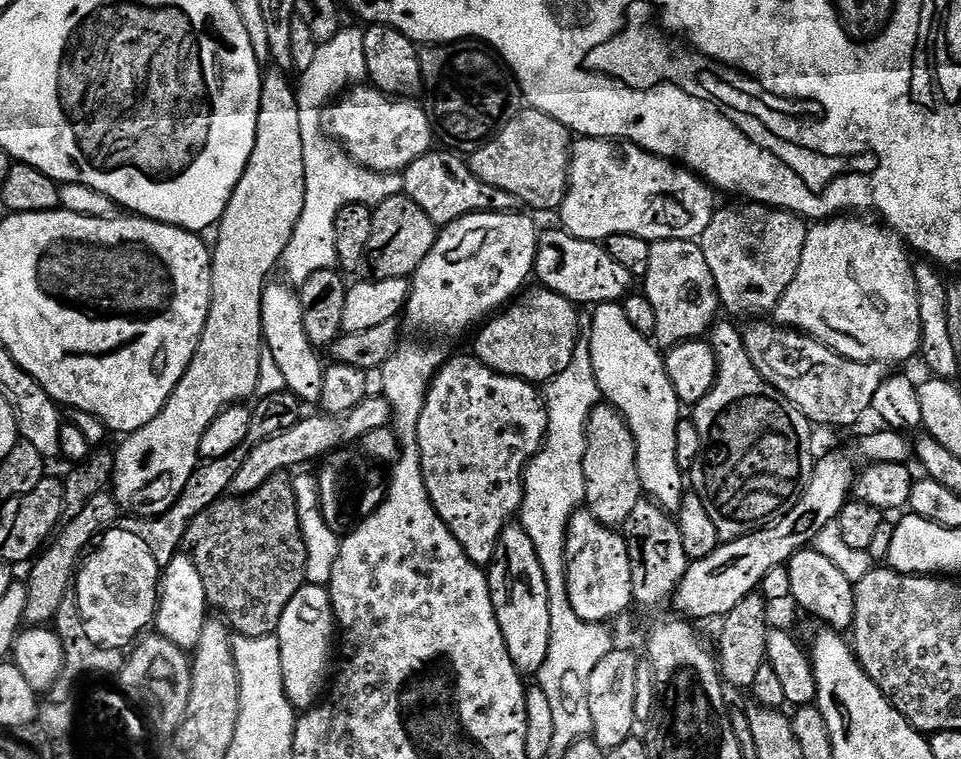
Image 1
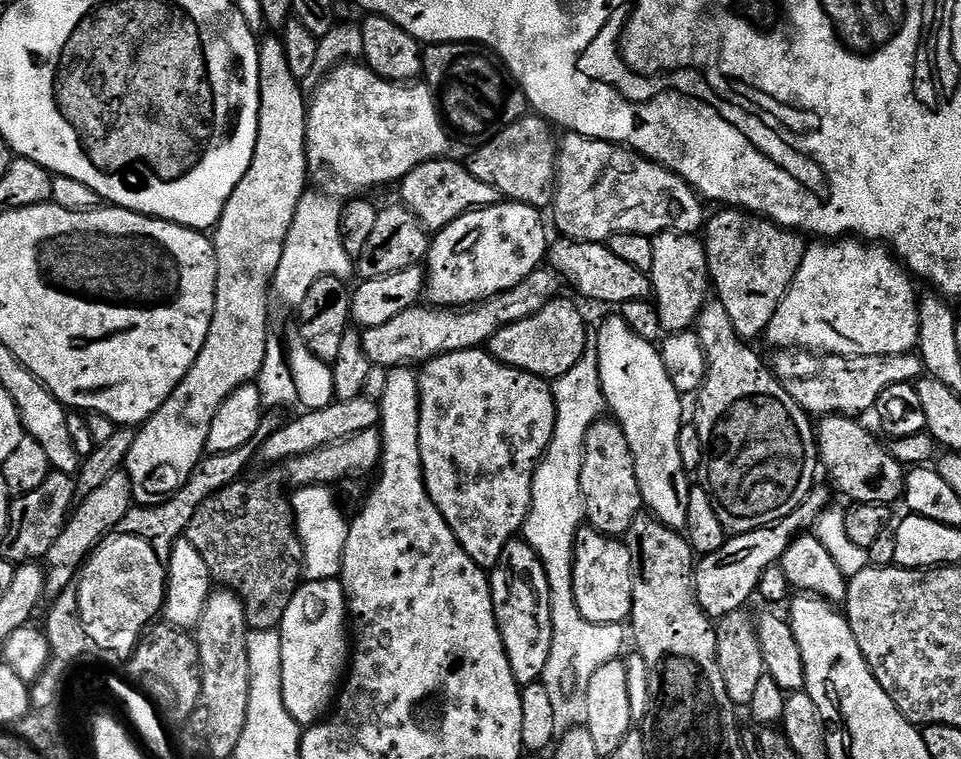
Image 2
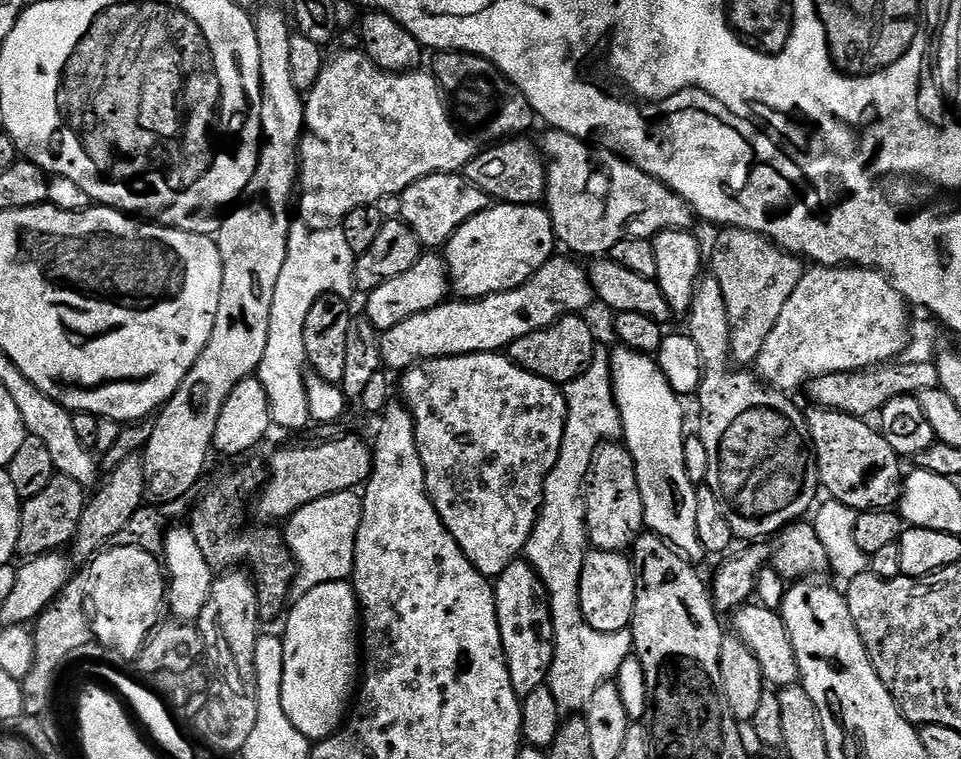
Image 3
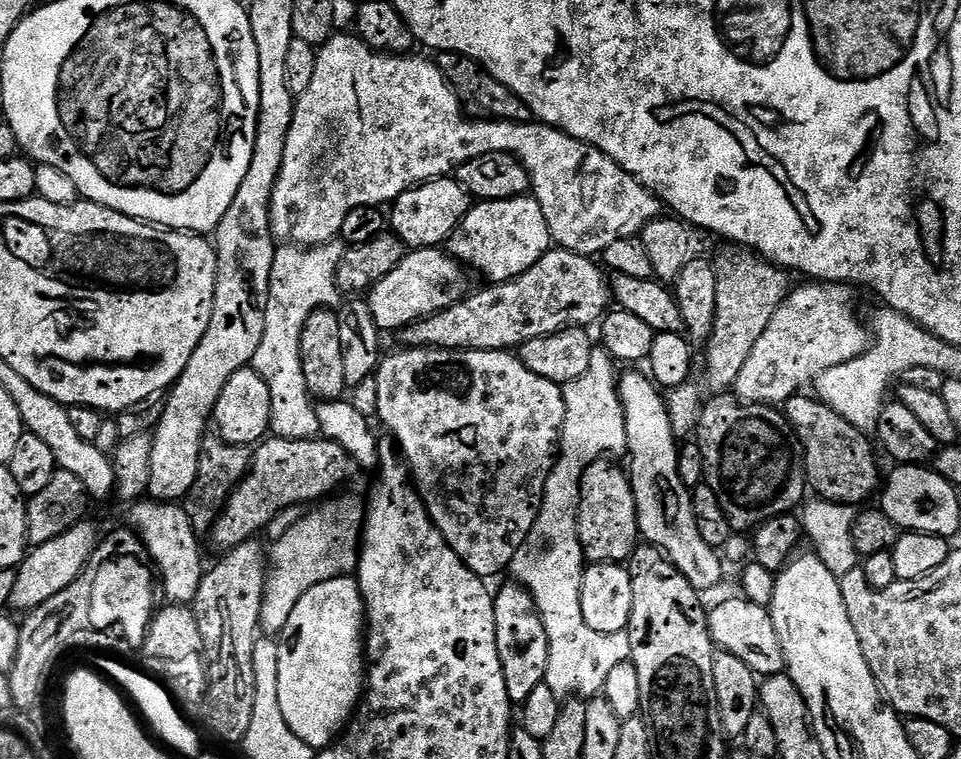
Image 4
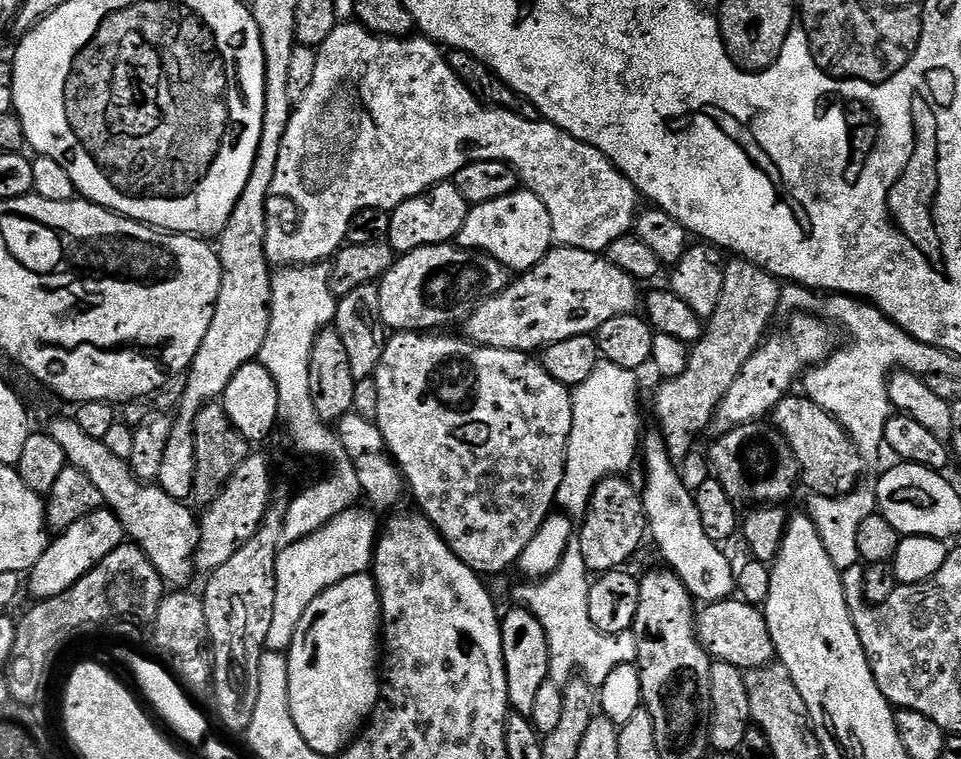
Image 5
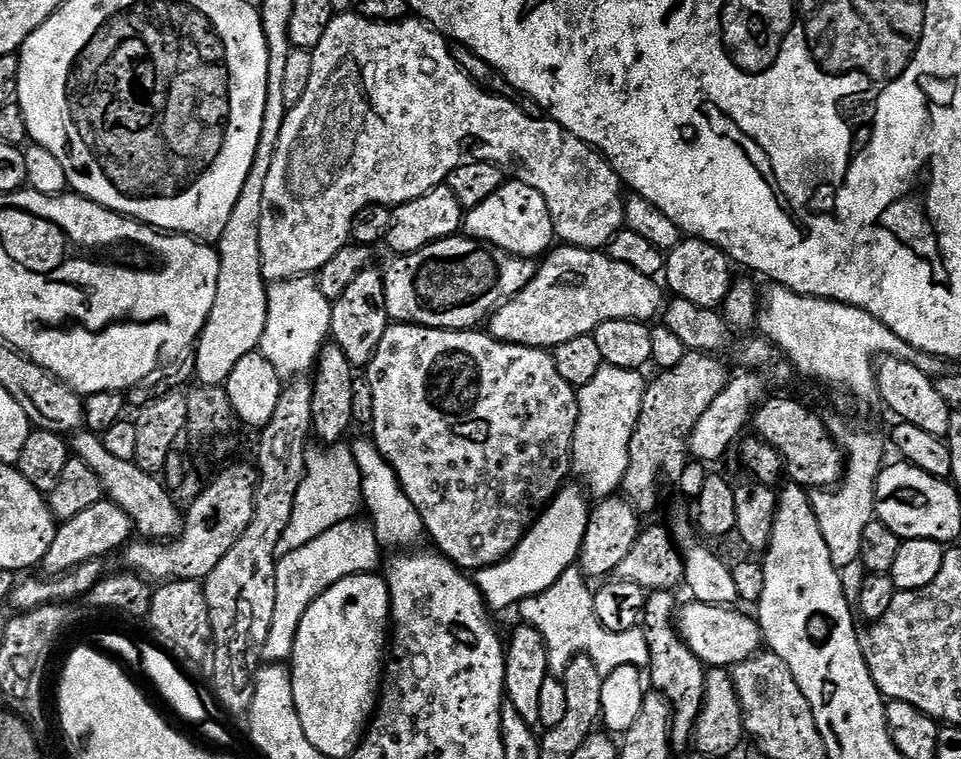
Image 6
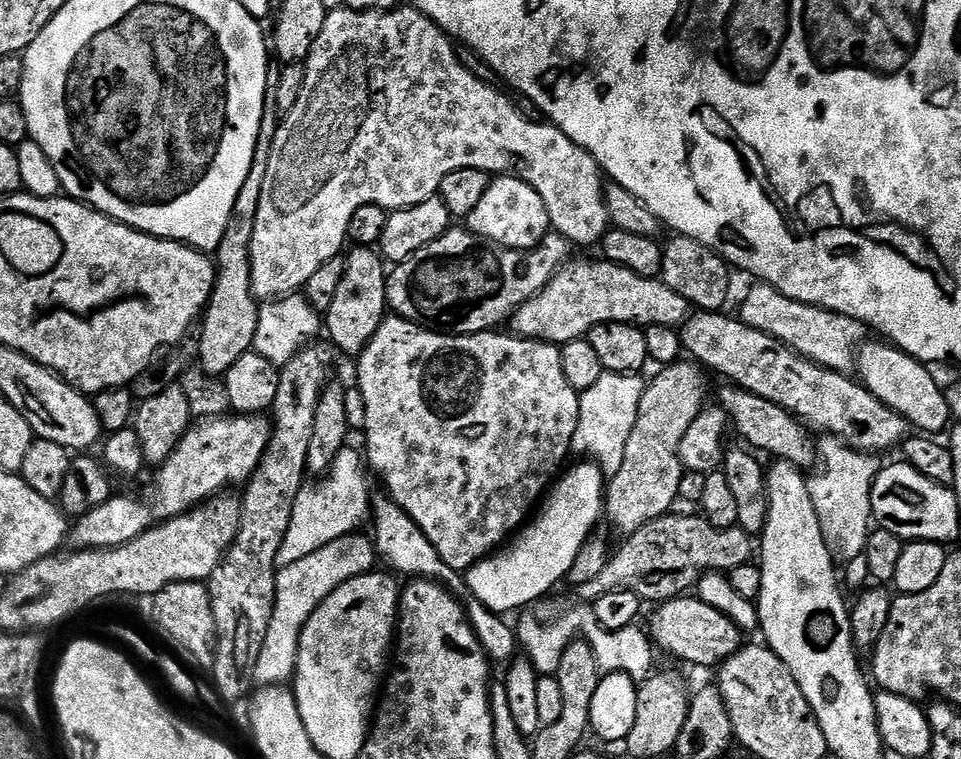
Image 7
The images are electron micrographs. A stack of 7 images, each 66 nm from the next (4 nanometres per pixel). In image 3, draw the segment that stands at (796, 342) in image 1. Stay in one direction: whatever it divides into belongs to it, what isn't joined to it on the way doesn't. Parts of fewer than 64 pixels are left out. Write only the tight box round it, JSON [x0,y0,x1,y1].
[806,362,939,418]

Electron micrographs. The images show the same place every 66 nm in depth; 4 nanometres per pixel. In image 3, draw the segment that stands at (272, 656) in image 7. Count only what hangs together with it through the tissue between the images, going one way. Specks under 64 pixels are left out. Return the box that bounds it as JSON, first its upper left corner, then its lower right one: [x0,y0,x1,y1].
[284,490,363,597]

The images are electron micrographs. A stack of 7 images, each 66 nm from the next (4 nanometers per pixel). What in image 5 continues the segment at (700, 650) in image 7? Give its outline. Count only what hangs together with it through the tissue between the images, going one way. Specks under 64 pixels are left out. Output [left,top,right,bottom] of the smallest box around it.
[696,598,777,670]

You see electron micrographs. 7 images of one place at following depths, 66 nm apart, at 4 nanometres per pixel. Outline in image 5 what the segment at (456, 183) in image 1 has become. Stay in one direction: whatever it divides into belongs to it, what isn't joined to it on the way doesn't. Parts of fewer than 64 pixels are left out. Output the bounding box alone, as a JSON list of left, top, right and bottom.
[386,183,470,254]

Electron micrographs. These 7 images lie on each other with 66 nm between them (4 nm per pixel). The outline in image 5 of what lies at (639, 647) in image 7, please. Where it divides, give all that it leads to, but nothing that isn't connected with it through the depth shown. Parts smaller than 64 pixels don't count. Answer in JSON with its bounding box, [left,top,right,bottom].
[516,542,638,686]

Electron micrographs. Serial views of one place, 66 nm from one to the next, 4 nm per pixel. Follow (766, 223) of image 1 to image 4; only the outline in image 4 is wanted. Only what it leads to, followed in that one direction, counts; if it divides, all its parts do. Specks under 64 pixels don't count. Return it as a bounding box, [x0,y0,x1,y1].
[704,242,790,394]

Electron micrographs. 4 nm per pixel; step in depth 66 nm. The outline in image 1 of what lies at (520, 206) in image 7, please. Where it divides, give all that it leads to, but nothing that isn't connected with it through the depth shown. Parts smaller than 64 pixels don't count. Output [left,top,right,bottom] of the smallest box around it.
[410,211,542,336]

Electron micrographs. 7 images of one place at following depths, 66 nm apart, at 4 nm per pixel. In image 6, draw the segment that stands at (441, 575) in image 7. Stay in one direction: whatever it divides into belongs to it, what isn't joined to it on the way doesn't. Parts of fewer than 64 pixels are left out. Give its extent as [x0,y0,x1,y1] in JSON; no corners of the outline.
[350,438,425,550]

